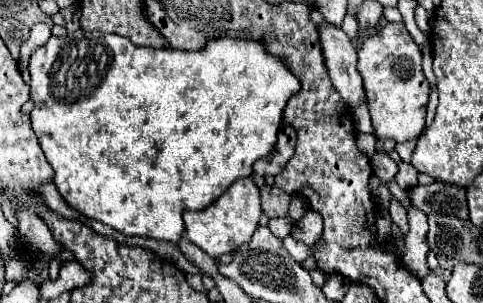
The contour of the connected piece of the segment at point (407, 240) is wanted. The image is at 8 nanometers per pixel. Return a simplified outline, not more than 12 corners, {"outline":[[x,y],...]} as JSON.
{"outline":[[408,209],[404,265],[423,279],[430,273],[428,223],[422,211]]}

